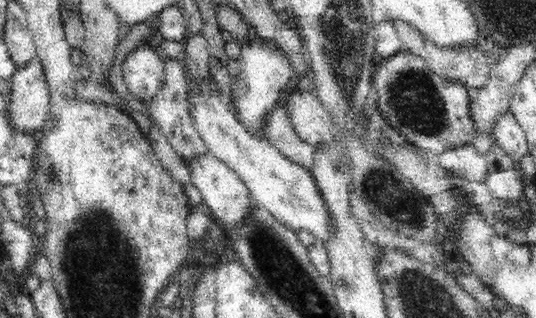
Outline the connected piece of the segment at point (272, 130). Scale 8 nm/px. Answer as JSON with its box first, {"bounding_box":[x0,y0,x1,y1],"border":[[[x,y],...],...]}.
{"bounding_box":[266,107,317,172],"border":[[[283,107],[275,108],[268,117],[266,138],[287,159],[301,165],[307,172],[315,169],[317,147],[300,138],[290,113]]]}

